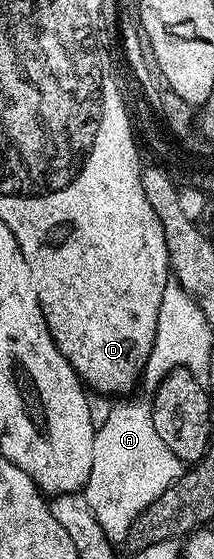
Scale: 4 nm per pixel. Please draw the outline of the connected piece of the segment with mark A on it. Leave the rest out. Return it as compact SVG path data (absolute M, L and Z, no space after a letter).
M124 399L121 405L116 405L104 417L104 422L99 422L96 434L94 435L94 463L90 467L90 475L88 483L84 486L82 493L87 498L89 507L92 509L93 515L98 523L104 528L105 532L113 542L123 542L128 535L130 523L136 518L139 513L146 511L146 507L150 507L150 503L154 503L154 499L158 499L158 495L162 495L162 491L169 489L171 485L182 476L182 462L178 459L178 455L174 455L174 451L170 451L170 447L166 447L166 443L162 443L162 439L158 435L158 431L154 431L152 426L152 411L147 400L145 401L128 401L132 399Z

